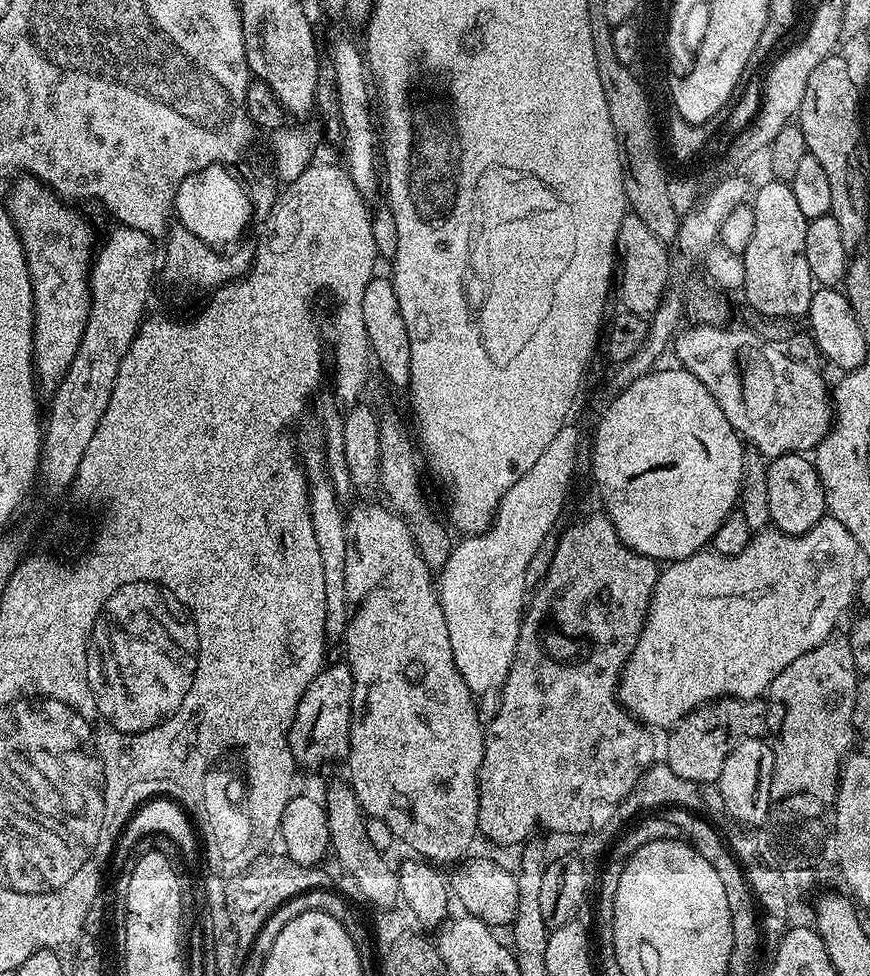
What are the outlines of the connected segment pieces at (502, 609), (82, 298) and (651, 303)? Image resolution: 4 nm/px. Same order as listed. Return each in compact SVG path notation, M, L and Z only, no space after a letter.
M569 422L558 430L554 442L542 450L542 455L534 461L534 466L506 490L502 502L492 514L492 525L484 532L468 534L464 540L453 547L448 560L438 572L438 591L440 605L446 618L446 630L450 634L450 650L454 654L454 666L462 674L466 686L473 694L480 692L495 693L503 685L512 665L512 659L518 646L520 624L524 621L526 592L524 579L528 576L528 567L536 556L536 551L544 544L548 535L553 535L552 527L556 519L564 512L564 503L568 500L568 491L572 488L576 475L575 459L582 445L584 432L575 422Z
M20 174L11 181L6 203L18 230L34 294L32 367L41 389L55 390L60 385L86 330L92 299L88 281L94 259L92 228L71 203L60 199L33 176Z
M629 214L622 218L622 226L618 230L618 242L616 243L616 255L618 257L618 292L620 288L620 300L623 311L633 312L643 318L648 318L662 302L665 293L669 291L668 285L668 252L666 244L655 236L653 231L646 226L642 219Z

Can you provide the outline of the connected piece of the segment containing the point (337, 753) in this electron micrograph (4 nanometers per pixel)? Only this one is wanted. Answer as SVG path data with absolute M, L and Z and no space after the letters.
M347 663L331 664L321 668L320 673L306 686L290 726L288 741L301 769L324 768L335 760L343 761L348 755L354 682Z

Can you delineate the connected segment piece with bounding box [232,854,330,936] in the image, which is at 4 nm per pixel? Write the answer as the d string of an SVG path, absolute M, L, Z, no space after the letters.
M274 854L271 860L264 860L257 867L254 872L245 873L241 885L232 892L232 916L240 912L240 916L236 916L236 920L240 920L240 936L248 936L248 932L258 934L258 930L262 930L262 922L266 922L266 918L270 918L282 902L303 892L311 892L314 888L327 889L330 884L320 866L302 866L283 854Z

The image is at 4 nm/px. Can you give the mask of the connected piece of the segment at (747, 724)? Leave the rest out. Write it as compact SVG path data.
M763 699L754 700L712 700L686 714L673 724L668 736L666 762L678 778L686 778L695 784L715 784L722 774L730 750L744 740L758 740L768 728L768 708Z

